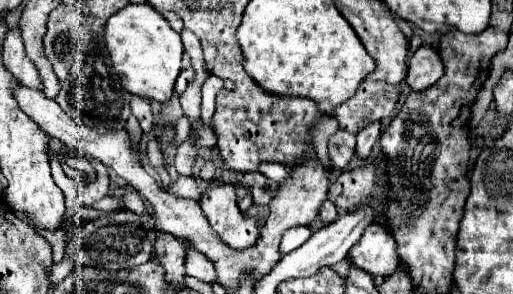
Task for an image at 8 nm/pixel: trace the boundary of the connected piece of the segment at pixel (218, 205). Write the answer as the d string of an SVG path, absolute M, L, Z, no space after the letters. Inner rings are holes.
M232 185L214 187L204 193L202 211L218 237L234 249L248 249L258 239L258 225L254 217L240 213Z

